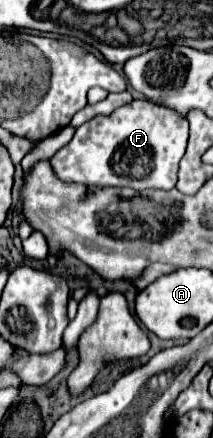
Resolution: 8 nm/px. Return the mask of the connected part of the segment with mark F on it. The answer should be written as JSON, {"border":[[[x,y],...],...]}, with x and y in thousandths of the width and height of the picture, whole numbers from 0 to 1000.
{"border":[[[685,224],[620,228],[545,247],[516,265],[441,265],[385,283],[347,315],[291,333],[235,374],[254,397],[319,420],[479,425],[479,429],[629,429],[629,434],[798,434],[826,425],[836,388],[751,388],[732,374],[836,374],[873,347],[883,274],[836,256],[742,242]]]}

